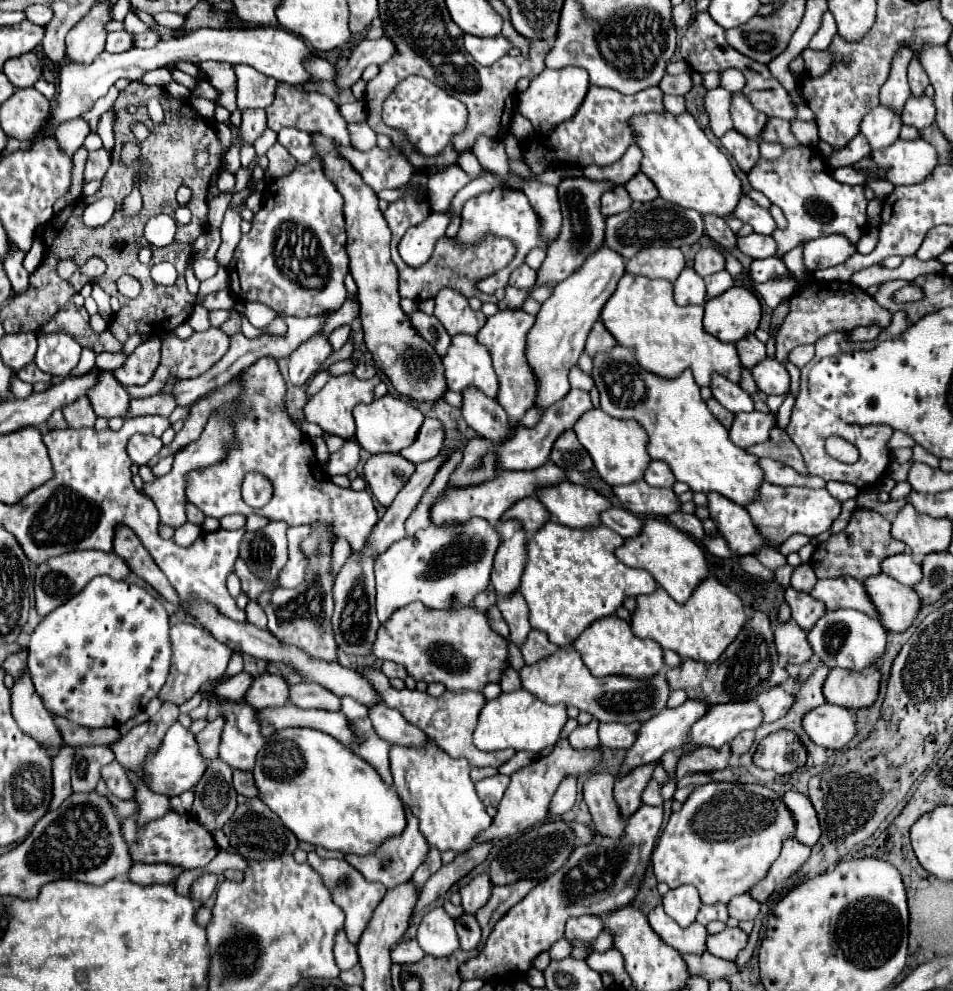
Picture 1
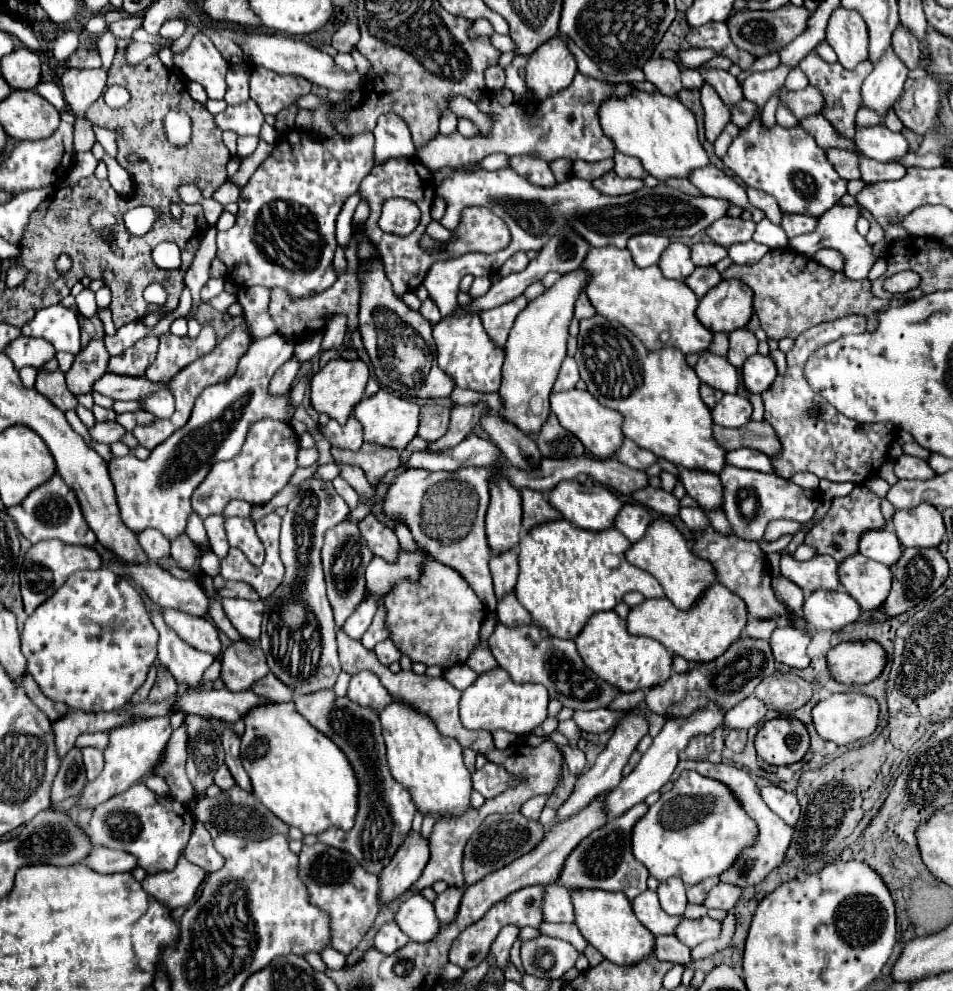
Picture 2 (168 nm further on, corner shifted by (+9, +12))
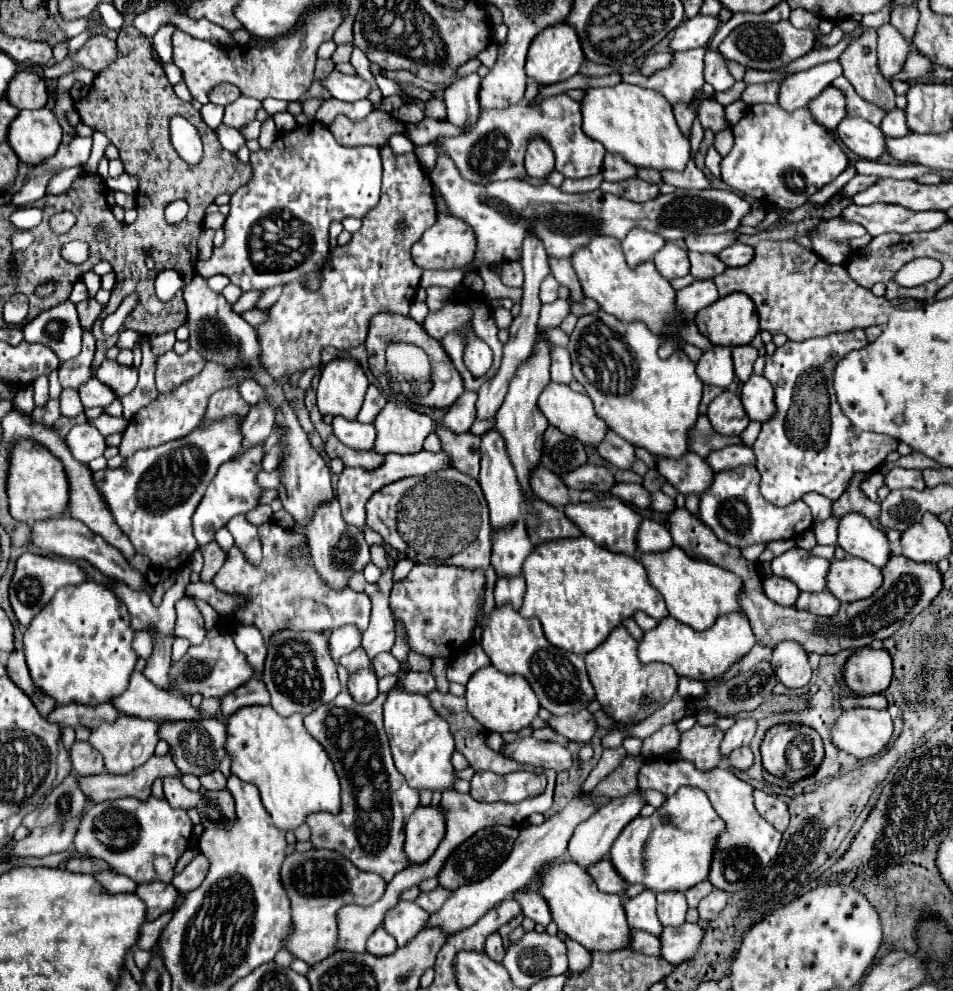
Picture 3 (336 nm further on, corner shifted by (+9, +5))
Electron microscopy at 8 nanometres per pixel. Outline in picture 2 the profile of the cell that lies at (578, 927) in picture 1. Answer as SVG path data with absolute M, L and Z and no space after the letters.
M562 885L544 887L542 919L546 923L572 923L574 921L574 907L570 905L570 895Z

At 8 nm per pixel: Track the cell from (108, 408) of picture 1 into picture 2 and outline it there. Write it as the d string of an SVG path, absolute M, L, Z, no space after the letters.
M92 339L76 357L74 363L70 367L70 371L66 373L66 383L68 389L74 395L80 393L92 393L92 385L98 377L102 377L108 369L108 351L104 347L102 339Z

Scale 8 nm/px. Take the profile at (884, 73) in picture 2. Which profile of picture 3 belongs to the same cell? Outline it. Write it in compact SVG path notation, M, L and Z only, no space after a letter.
M884 24L878 28L878 70L886 76L888 82L902 70L906 56L910 52L910 44L900 36L896 28Z

